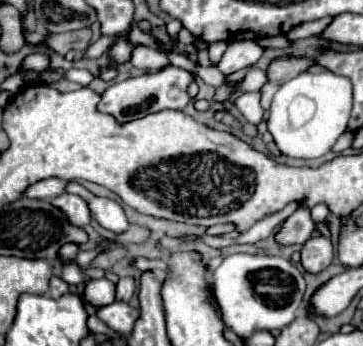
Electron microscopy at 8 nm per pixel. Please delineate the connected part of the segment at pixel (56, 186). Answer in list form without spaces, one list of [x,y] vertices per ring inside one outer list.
[[[47,178],[47,180],[39,180],[33,186],[29,186],[23,196],[25,198],[37,198],[37,200],[49,200],[55,198],[59,194],[63,194],[67,188],[67,180],[61,178]]]

